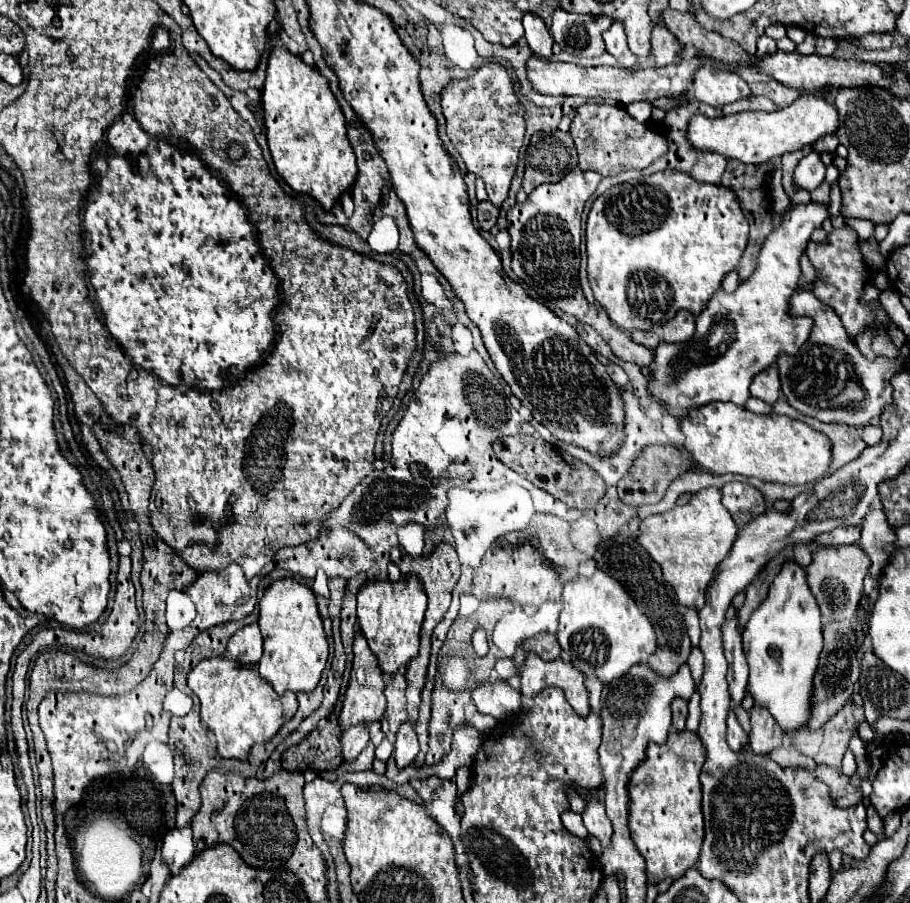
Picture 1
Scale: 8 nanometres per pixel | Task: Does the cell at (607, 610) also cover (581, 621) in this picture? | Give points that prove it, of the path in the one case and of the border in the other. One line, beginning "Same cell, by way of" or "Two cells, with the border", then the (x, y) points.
Same cell, by way of (594, 610)

